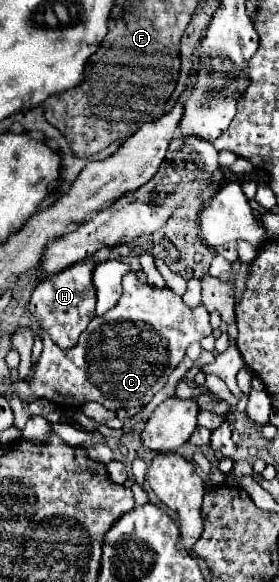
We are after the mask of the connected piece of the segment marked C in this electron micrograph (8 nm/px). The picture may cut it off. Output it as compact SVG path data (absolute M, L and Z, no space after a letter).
M128 272L124 276L122 286L124 286L124 292L120 302L112 310L108 310L104 316L92 318L88 328L80 334L80 340L74 348L60 349L47 332L41 331L43 349L34 366L34 376L32 380L28 380L28 386L34 398L48 400L58 408L82 406L86 402L100 402L104 408L112 412L120 408L142 410L154 398L154 394L162 390L170 372L186 356L186 348L212 334L208 310L202 304L196 308L190 308L172 290L166 290L166 288L160 290L160 288L142 284L134 272Z

